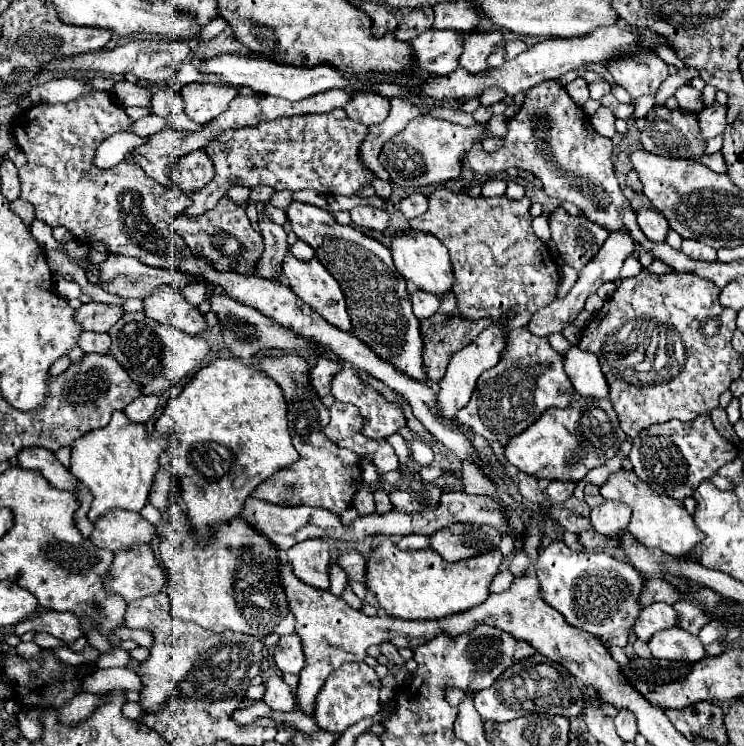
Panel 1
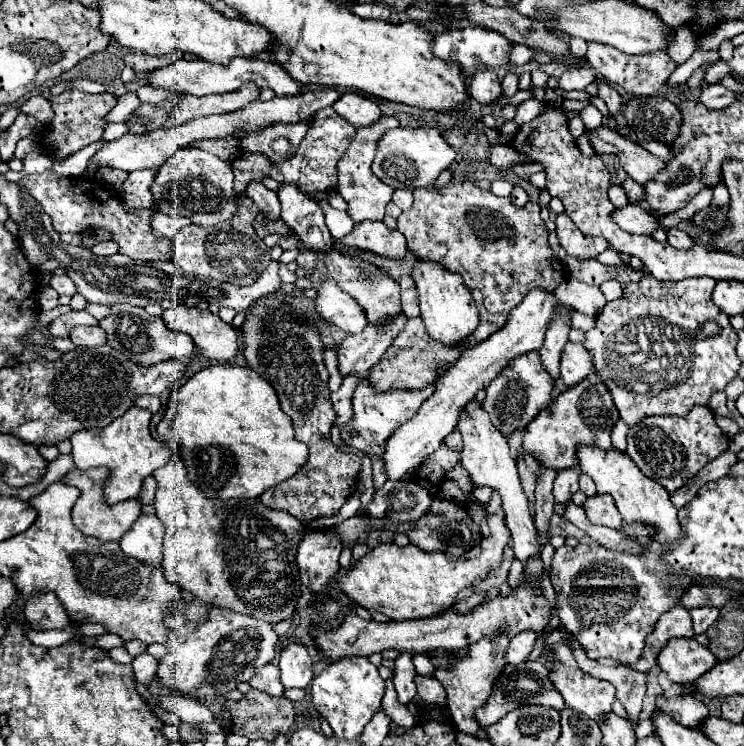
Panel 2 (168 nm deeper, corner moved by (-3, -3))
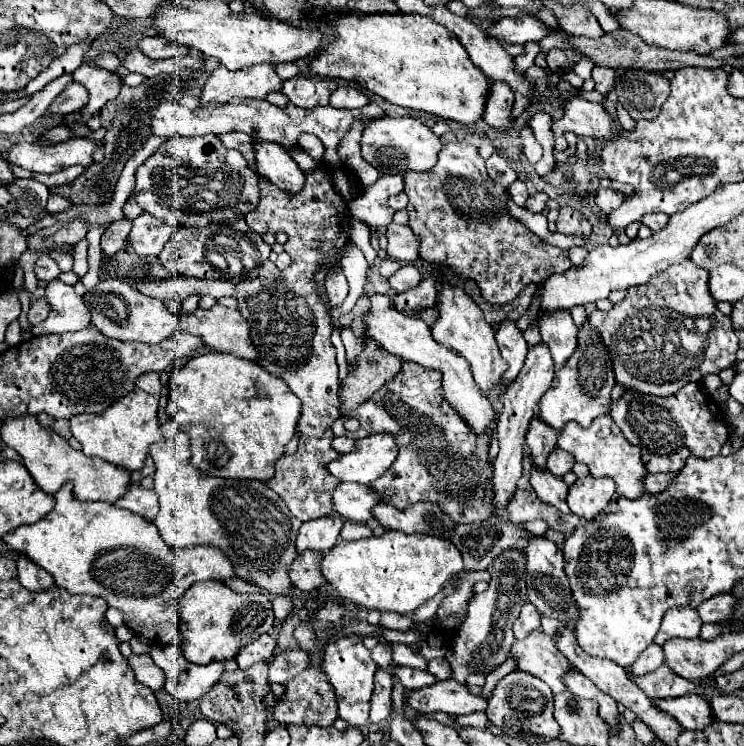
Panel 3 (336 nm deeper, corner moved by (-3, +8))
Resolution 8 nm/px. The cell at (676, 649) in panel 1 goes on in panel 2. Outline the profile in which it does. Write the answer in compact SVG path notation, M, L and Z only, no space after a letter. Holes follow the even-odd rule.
M695 638L669 640L667 646L659 652L657 664L663 672L669 674L673 682L693 684L699 676L709 672L719 660L713 652L695 642Z

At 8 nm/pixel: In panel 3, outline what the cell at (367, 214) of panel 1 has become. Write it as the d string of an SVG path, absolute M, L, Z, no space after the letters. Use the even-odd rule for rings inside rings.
M389 223L387 225L387 255L397 261L415 261L417 259L417 239L407 225Z

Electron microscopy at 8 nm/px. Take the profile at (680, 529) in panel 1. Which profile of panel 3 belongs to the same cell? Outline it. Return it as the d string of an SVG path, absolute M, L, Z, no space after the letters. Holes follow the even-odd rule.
M609 415L597 417L587 429L579 427L577 423L567 423L563 427L563 431L559 433L557 445L561 449L565 449L567 453L571 453L575 457L575 461L585 463L593 477L611 477L617 483L617 493L621 497L635 499L635 497L641 497L641 493L647 493L647 489L643 485L643 479L649 473L647 473L647 469L641 461L641 449L631 445L629 441L625 441L623 433L611 421Z

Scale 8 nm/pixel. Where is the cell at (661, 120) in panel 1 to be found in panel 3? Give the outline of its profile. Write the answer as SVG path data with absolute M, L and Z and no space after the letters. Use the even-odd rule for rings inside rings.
M629 69L617 75L615 93L635 121L655 119L669 97L669 81L661 73Z

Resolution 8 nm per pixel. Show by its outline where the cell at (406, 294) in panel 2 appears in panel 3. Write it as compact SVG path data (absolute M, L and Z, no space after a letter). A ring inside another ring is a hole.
M407 263L407 265L403 265L395 275L389 277L389 283L391 283L391 289L393 289L395 293L403 293L403 291L419 285L421 279L423 279L423 277L421 277L419 269L417 269L413 263Z

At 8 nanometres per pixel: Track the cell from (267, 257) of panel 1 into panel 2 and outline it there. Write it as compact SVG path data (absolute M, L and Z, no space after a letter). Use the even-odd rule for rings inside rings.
M251 180L245 188L245 196L251 198L261 212L267 212L267 220L271 218L279 218L279 198L273 190L265 188L263 182L255 182Z

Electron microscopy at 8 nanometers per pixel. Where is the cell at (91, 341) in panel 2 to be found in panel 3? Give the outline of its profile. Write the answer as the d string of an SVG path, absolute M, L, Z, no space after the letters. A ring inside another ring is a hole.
M59 279L49 281L45 289L45 299L53 307L53 311L47 317L47 321L31 329L33 335L81 331L87 325L91 325L91 313L87 313L87 305L83 305L83 297L75 295L71 285L65 285Z

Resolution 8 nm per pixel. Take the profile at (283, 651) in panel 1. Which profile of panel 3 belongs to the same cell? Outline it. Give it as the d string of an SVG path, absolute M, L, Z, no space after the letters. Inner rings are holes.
M301 647L279 649L279 653L269 663L269 681L271 683L287 683L295 673L301 673L311 665L309 655Z

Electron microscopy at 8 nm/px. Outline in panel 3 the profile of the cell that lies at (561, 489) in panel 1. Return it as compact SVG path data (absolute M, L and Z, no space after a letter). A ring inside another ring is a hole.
M555 449L551 455L549 455L549 459L547 459L547 469L555 475L555 477L563 477L567 471L571 471L573 469L573 465L575 465L575 459L567 453L567 451L563 451L563 449Z

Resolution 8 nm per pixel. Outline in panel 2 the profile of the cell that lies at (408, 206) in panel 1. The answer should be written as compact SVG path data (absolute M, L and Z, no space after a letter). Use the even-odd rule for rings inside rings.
M395 190L393 192L393 202L401 208L401 210L409 210L413 204L413 194L411 190Z

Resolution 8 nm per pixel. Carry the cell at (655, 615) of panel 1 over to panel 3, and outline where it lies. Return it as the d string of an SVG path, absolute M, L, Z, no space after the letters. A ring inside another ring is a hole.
M687 607L687 609L669 609L661 621L659 633L655 635L655 645L663 645L665 641L673 639L673 637L699 637L699 629L701 629L701 619L697 615L695 609Z

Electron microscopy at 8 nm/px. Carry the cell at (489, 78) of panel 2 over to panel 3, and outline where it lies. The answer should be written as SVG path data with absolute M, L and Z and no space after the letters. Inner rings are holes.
M489 81L483 119L497 129L505 129L511 123L511 105L511 85L503 85L503 81Z

